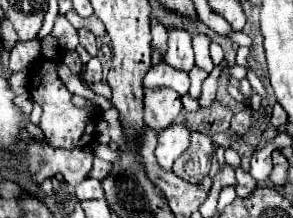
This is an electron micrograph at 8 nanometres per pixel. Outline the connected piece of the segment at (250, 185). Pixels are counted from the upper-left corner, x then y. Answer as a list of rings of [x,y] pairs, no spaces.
[[[240,168],[240,196],[244,198],[244,196],[248,196],[248,194],[252,194],[250,190],[254,190],[256,186],[258,186],[258,182],[256,182],[256,180],[252,178],[252,174]]]

